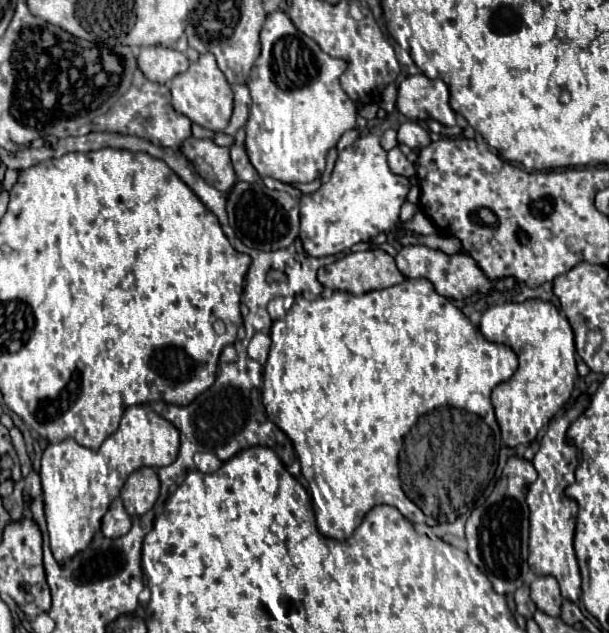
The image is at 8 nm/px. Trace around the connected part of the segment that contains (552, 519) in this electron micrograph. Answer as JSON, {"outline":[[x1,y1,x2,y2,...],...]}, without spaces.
{"outline":[[580,395,574,405,556,417,546,427,542,435,540,449,532,459,538,479,530,485,526,503,530,507,530,569,534,575,552,575,558,579,562,597,578,601,580,599,580,569,574,553,574,523,578,513,578,503,566,495,566,487,574,481,574,471,578,465,578,449,566,437,572,421,576,421,588,407,588,395]]}

